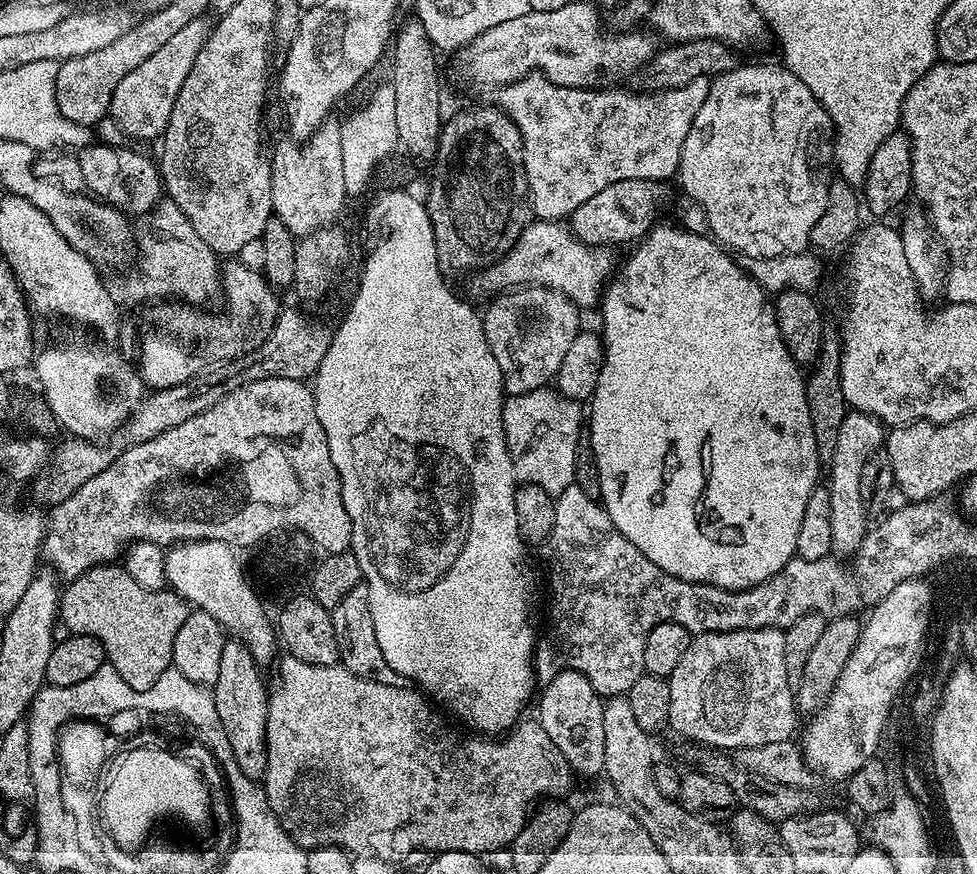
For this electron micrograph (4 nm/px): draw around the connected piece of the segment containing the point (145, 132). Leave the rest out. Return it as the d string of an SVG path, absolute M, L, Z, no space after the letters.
M199 16L194 22L182 26L182 30L176 31L152 57L146 58L146 62L141 62L122 78L122 82L118 82L112 95L110 116L125 137L133 136L136 140L163 137L178 90L182 90L182 82L186 82L186 74L190 74L194 58L198 58L198 50L202 50L208 37L210 24L206 21L204 16Z

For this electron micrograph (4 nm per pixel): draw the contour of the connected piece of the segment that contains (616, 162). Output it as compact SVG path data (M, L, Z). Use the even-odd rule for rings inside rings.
M539 74L523 76L521 80L515 80L512 84L504 85L498 92L498 96L500 96L498 104L518 126L518 130L522 134L531 215L538 220L563 221L565 218L571 217L572 212L578 210L578 206L582 206L582 202L586 202L586 198L594 198L594 194L598 194L598 190L606 190L606 186L610 186L614 182L622 182L626 178L671 181L671 176L673 179L680 170L682 142L686 142L686 134L690 134L690 126L694 122L694 117L698 115L698 110L702 110L702 102L706 102L706 94L710 94L711 85L712 80L703 76L702 78L694 78L694 82L686 82L686 86L678 86L661 92L645 91L645 96L640 92L623 92L620 88L604 88L601 92L596 92L597 90L592 88L567 88L566 86L558 86Z

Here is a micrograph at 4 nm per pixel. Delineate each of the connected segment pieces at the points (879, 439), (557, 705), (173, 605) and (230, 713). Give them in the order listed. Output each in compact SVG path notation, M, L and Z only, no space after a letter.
M849 411L848 417L842 422L840 433L838 433L838 450L834 450L830 461L830 467L827 469L826 487L830 494L830 518L832 519L832 528L834 533L833 549L837 553L848 552L855 553L864 540L864 535L868 533L870 527L870 519L868 520L869 505L862 500L862 490L866 486L864 471L868 465L873 463L874 457L885 447L886 444L886 428L879 420L875 420L870 414L865 412Z
M572 668L558 673L549 684L543 685L542 691L538 713L542 730L550 734L550 742L558 746L573 773L599 777L604 771L606 754L606 730L602 722L605 701L587 678Z
M119 563L100 564L83 572L78 578L67 581L60 594L60 614L58 620L69 627L72 634L89 636L103 646L107 663L136 692L151 692L159 685L162 672L173 667L172 651L174 638L178 638L178 630L182 630L182 622L186 622L190 608L183 598L171 590L159 588L146 590L138 586L134 578Z
M235 638L225 639L222 646L222 658L219 659L218 678L215 684L211 685L212 697L218 708L219 721L222 722L223 729L226 730L226 742L230 742L230 750L234 750L234 762L238 762L238 770L246 774L250 779L259 781L266 770L266 718L268 717L268 697L270 695L269 685L264 685L264 680L260 677L261 665L256 663L254 654L243 644L241 640Z

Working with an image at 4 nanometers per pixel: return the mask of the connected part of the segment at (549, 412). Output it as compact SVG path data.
M551 387L505 399L502 410L504 437L520 484L537 484L553 494L575 485L576 445L582 439L582 429L586 424L585 413L580 413L580 408L577 401L566 398Z

